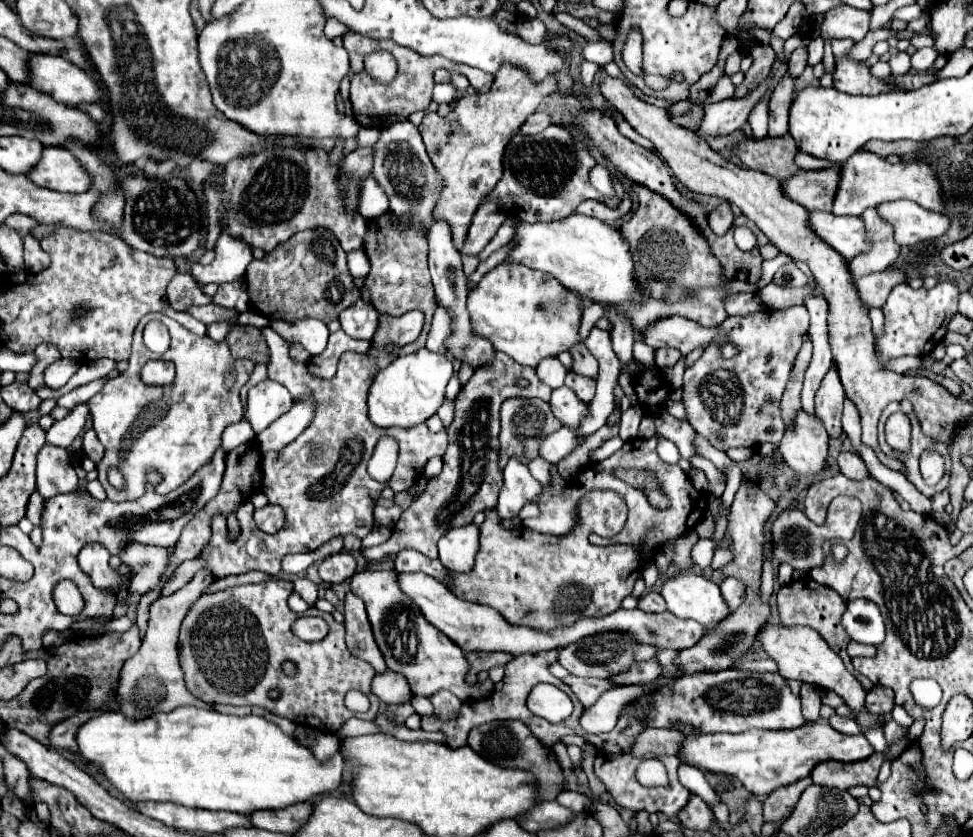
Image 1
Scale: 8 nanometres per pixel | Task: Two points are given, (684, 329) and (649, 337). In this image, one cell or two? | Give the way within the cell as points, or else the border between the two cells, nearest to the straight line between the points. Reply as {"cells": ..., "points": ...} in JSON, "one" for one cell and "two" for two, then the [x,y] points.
{"cells":"one","points":[[667,329]]}

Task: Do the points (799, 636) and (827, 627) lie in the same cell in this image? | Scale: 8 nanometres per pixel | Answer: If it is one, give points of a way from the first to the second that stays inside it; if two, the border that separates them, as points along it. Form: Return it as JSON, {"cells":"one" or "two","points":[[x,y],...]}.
{"cells":"two","points":[[782,626],[788,628],[798,626],[813,628],[823,637],[826,644],[841,657],[845,667],[855,675]]}

